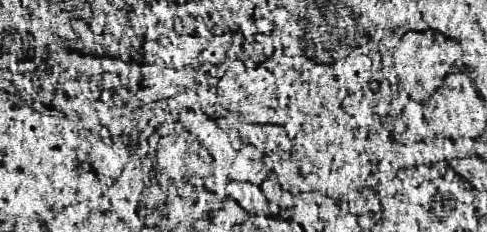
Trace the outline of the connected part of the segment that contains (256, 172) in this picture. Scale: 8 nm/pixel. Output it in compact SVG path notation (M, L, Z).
M246 146L232 166L232 178L238 182L250 182L254 186L260 186L264 176L266 176L266 170L262 166L260 152Z

